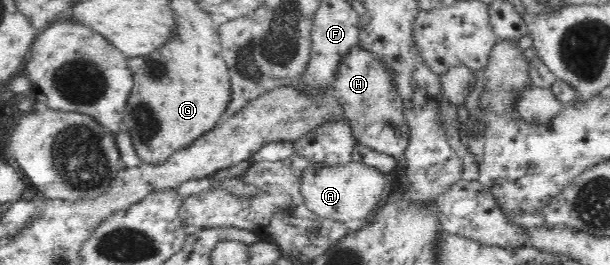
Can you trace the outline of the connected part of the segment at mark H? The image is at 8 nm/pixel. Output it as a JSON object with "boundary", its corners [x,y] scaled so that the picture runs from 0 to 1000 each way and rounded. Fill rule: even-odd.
{"boundary":[[[582,170],[559,238],[549,306],[541,317],[543,351],[556,377],[564,434],[577,483],[580,525],[618,577],[659,600],[670,547],[670,464],[661,438],[661,385],[651,351],[639,268],[613,200]],[[611,464],[628,468],[625,509],[602,509],[602,479]]]}

